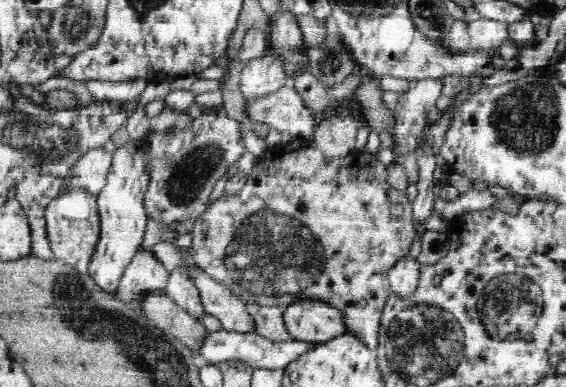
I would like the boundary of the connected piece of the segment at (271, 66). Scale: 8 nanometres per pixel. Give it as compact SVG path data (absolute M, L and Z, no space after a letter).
M271 53L244 63L240 71L240 92L245 100L258 100L289 85L281 60Z

